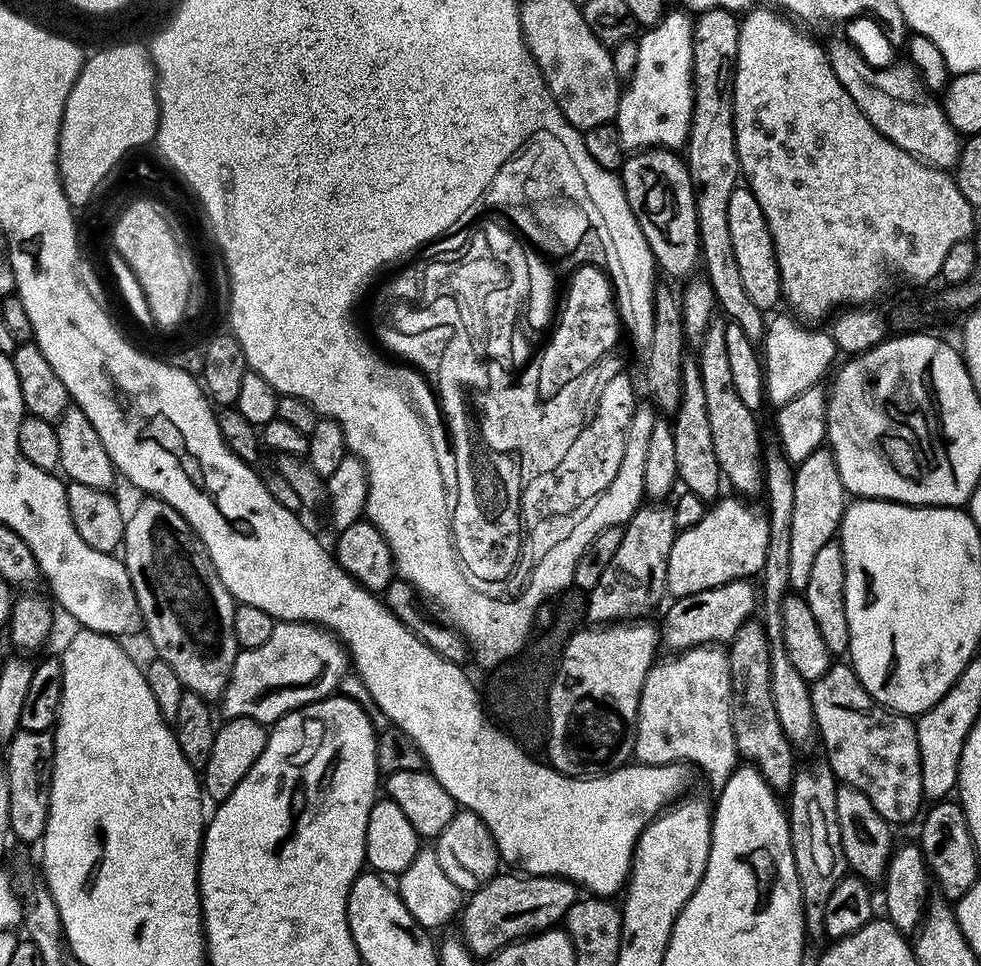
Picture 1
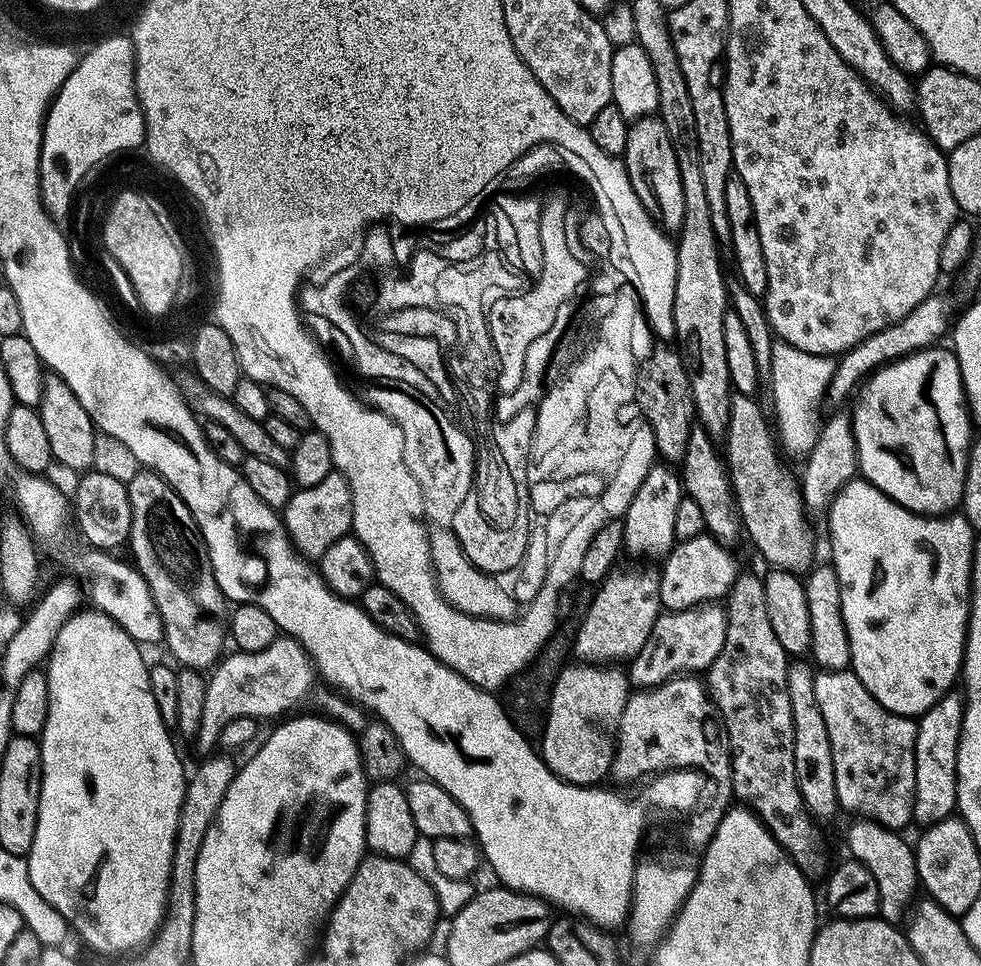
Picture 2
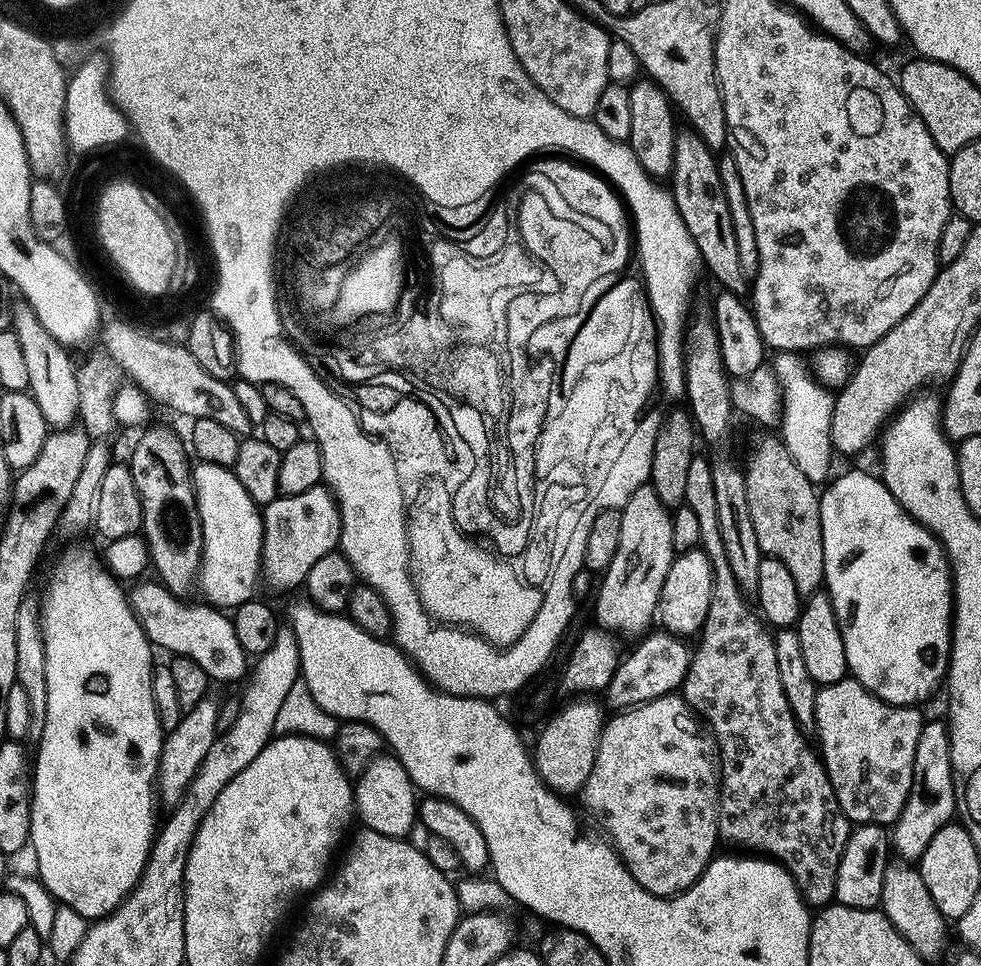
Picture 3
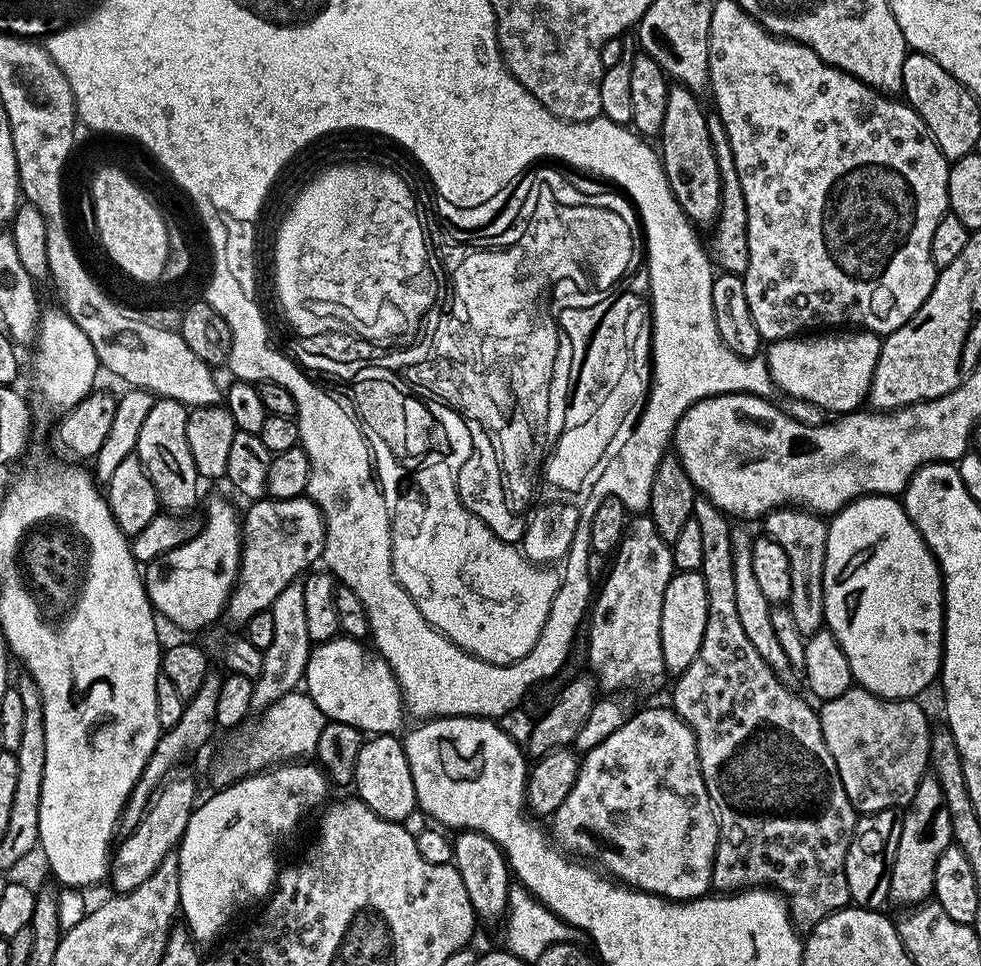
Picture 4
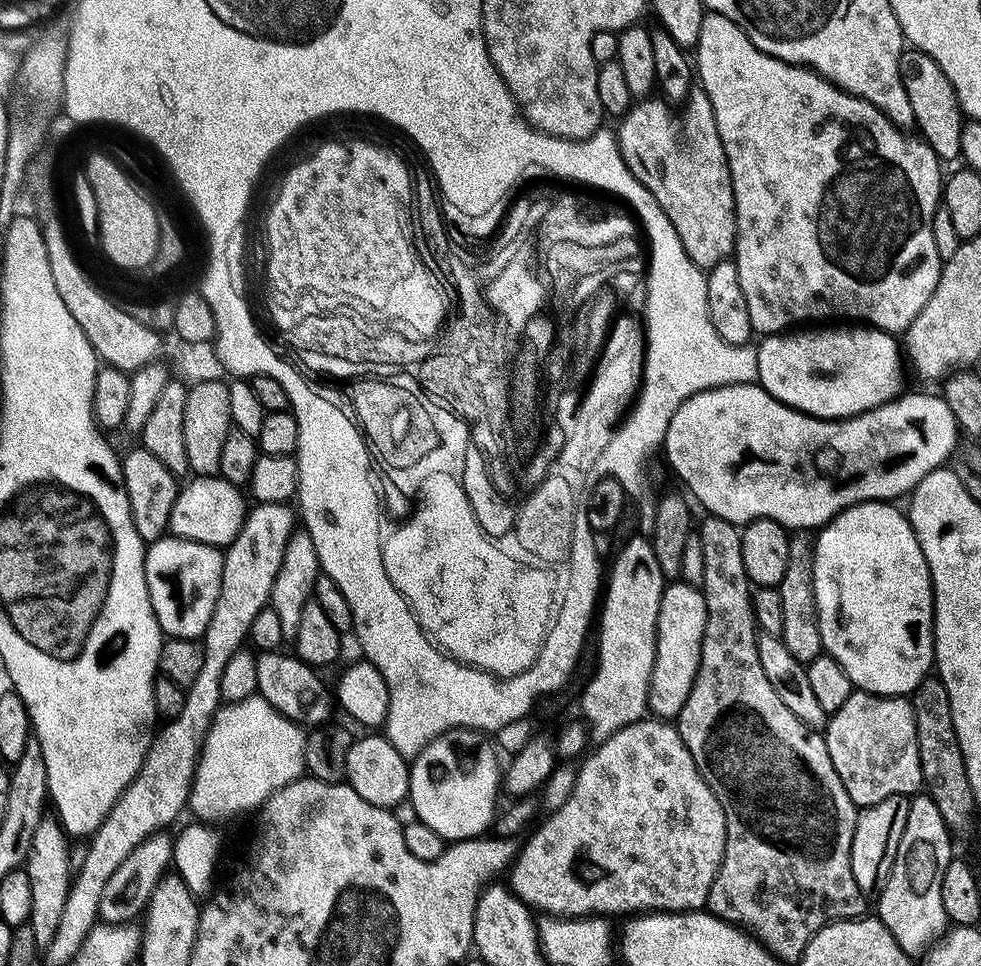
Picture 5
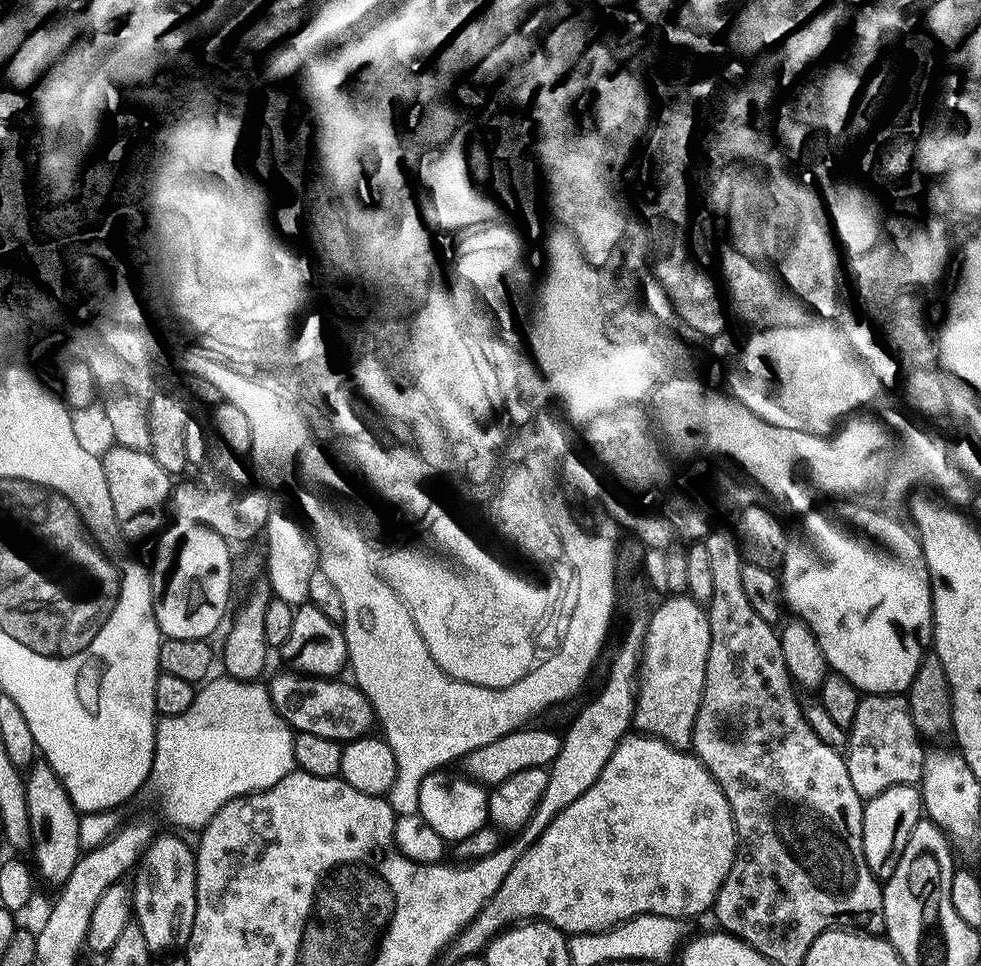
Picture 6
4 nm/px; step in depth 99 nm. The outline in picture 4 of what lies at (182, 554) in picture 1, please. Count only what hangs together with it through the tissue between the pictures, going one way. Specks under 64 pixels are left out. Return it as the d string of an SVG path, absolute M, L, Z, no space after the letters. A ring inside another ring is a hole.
M157 399L152 405L142 430L138 430L138 442L134 455L140 459L142 466L161 505L169 513L188 512L196 504L196 467L194 457L190 455L190 445L186 443L186 422L189 409L177 400Z

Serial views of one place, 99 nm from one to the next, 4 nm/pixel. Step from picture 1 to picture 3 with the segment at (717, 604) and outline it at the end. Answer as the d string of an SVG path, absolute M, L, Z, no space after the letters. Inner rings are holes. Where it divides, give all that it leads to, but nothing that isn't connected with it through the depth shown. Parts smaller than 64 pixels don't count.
M652 630L637 644L640 645L629 656L627 653L621 659L620 665L614 670L614 678L610 678L606 697L608 696L609 704L607 707L612 707L613 713L626 712L629 708L637 708L654 698L673 695L683 685L690 670L693 649L687 639L673 636L671 632Z

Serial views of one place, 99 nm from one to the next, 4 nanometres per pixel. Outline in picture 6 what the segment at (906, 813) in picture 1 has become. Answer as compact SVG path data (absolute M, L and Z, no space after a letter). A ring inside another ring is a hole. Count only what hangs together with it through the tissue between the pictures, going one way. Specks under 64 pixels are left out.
M868 694L861 699L852 727L847 729L846 759L850 783L862 798L882 794L890 786L919 785L926 753L910 718L907 699L900 694Z

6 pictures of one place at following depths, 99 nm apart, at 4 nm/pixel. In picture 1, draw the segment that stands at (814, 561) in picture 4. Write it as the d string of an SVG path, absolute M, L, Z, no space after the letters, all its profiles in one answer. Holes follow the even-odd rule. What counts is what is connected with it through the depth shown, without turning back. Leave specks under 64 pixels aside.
M720 318L713 319L712 325L706 330L706 334L699 341L698 347L700 347L700 356L698 355L698 363L700 366L700 373L702 374L702 390L706 390L706 410L710 414L710 434L714 434L714 454L718 454L718 466L722 473L723 479L728 480L737 488L739 495L744 498L752 498L748 496L760 496L762 489L764 488L764 469L762 467L762 441L760 442L760 424L756 421L757 413L750 406L746 406L746 402L742 402L741 396L738 395L738 390L734 390L734 378L730 371L730 361L726 354L726 334L724 329L726 327L725 321Z

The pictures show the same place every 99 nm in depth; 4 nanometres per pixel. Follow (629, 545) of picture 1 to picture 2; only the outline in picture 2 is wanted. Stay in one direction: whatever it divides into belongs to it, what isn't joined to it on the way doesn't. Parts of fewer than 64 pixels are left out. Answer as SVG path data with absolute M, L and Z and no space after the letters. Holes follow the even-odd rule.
M628 562L628 564L623 568L623 566L617 566L612 569L609 576L606 577L604 581L593 591L592 601L590 602L590 610L586 610L586 614L582 618L582 622L578 626L576 631L576 641L572 643L572 651L574 653L575 659L577 661L586 664L602 664L605 666L611 665L613 662L630 662L638 654L638 650L642 650L642 646L646 646L646 638L650 638L650 630L654 630L654 622L660 617L662 611L662 605L660 602L660 568L654 566L651 568L651 563L648 562Z

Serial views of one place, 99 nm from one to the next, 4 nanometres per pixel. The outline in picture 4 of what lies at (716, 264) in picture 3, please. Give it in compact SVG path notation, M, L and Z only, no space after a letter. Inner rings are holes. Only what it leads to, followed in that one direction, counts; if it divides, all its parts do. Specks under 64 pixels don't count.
M669 85L663 130L660 131L659 139L662 142L662 146L660 145L661 164L664 167L664 173L667 174L675 200L682 206L689 221L701 226L700 224L708 223L711 225L719 217L720 207L723 204L723 184L718 170L716 151L713 150L709 134L708 116L706 112L703 112L698 100L699 97L684 85Z

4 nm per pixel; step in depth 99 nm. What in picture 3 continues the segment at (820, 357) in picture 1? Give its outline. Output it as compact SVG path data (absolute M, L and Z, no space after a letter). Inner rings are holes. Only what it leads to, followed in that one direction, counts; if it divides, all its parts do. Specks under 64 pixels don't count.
M776 352L774 358L776 383L782 393L782 415L778 420L778 435L784 449L794 458L798 470L806 474L811 484L823 485L829 479L828 471L832 468L834 452L830 434L833 393L812 375L803 355L795 352Z

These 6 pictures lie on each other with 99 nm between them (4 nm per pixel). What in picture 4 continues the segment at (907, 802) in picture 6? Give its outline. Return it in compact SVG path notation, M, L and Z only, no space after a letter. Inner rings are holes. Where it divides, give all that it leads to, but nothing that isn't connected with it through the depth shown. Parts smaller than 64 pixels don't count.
M887 808L881 812L870 812L857 819L850 846L846 850L846 886L850 886L850 901L857 907L872 911L881 909L890 898L890 878L894 866L894 854L898 850L898 838L902 834L902 816L895 808Z

